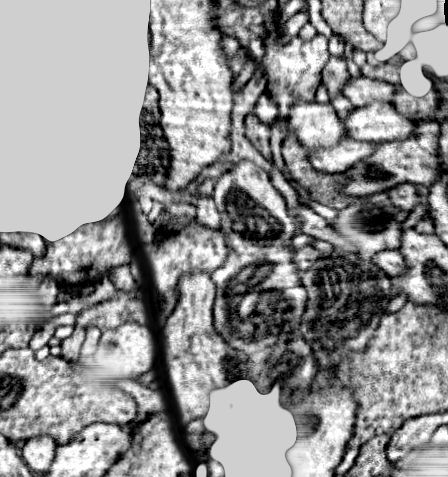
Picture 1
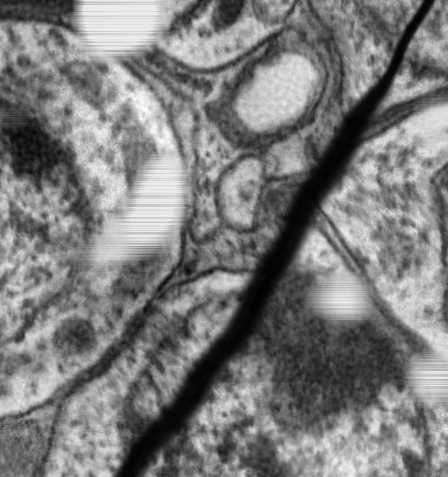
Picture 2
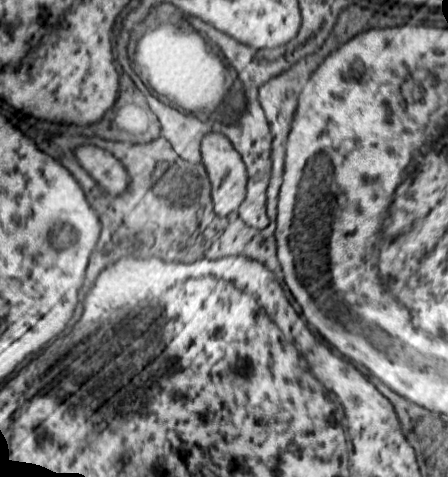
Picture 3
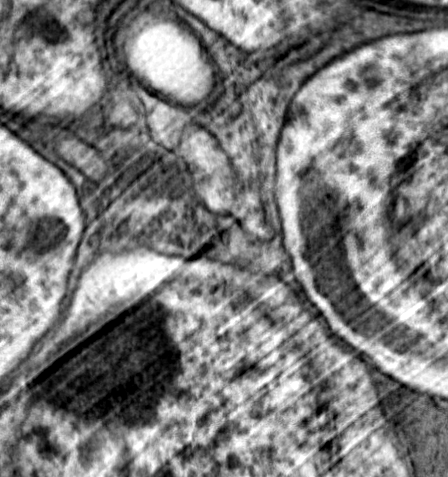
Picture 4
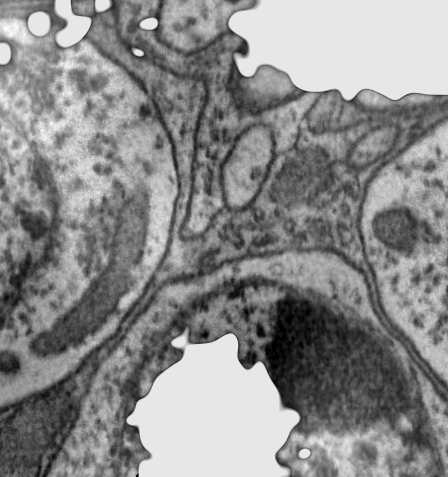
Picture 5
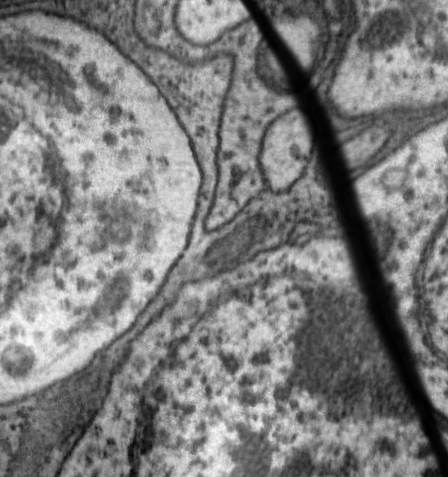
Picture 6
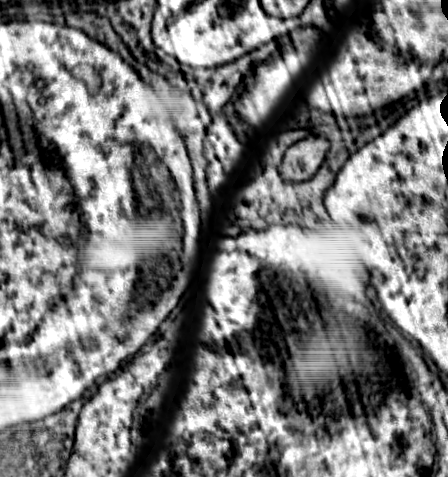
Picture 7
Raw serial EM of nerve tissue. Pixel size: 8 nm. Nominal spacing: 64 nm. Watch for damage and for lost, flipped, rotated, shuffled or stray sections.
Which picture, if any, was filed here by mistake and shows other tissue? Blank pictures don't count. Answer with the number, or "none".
1

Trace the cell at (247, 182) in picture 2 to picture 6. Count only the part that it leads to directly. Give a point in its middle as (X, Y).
(287, 151)

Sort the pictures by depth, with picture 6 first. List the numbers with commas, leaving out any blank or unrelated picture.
6, 5, 4, 3, 7, 2

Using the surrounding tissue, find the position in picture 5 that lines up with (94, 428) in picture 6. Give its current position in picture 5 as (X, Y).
(83, 433)

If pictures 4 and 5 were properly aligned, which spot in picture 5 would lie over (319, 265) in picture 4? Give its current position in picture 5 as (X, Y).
(131, 261)

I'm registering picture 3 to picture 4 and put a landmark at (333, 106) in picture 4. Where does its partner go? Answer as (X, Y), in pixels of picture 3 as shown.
(333, 104)

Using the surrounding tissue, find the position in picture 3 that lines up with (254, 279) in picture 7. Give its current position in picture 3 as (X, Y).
(167, 306)

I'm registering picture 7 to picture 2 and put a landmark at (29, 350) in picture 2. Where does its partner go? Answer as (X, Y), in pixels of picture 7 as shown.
(40, 355)

